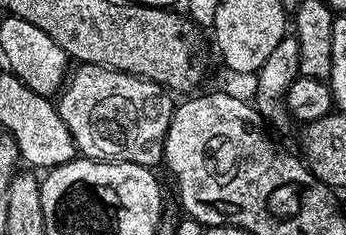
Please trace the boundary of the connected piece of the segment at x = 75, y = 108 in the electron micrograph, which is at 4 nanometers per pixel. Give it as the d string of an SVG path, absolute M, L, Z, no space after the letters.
M81 64L76 69L62 85L55 105L63 124L67 124L67 132L71 132L75 140L78 155L93 158L96 162L130 162L156 167L156 162L158 165L162 161L165 152L165 137L175 105L174 95L158 82L140 78L137 74L125 74L122 70L112 70L110 66Z

